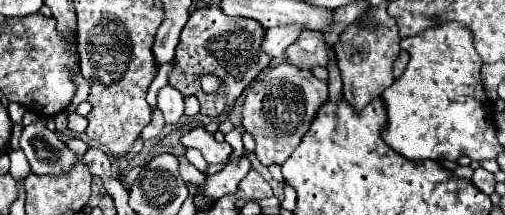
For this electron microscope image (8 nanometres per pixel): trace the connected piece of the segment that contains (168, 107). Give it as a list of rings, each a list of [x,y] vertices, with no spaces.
[[[170,85],[158,91],[158,109],[162,111],[166,123],[176,123],[184,115],[184,95]]]

